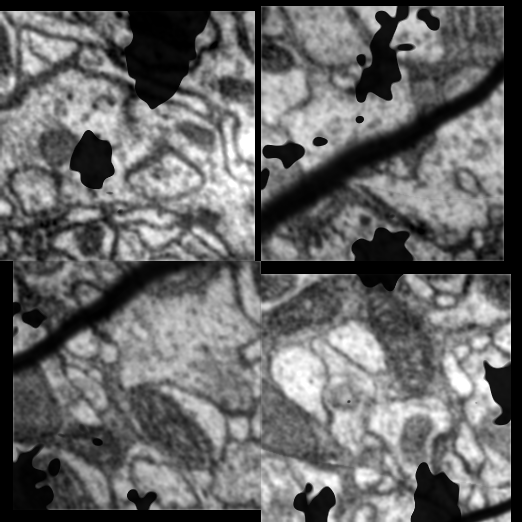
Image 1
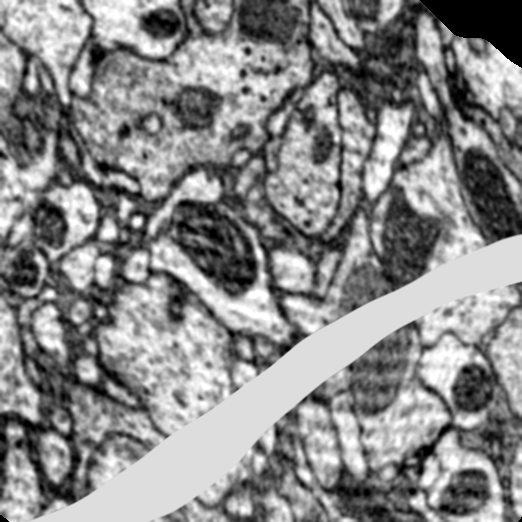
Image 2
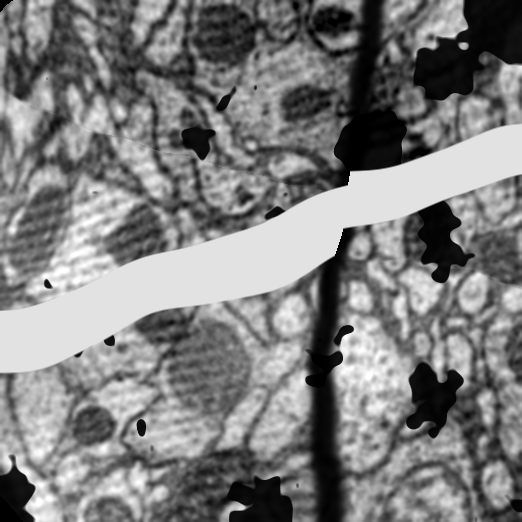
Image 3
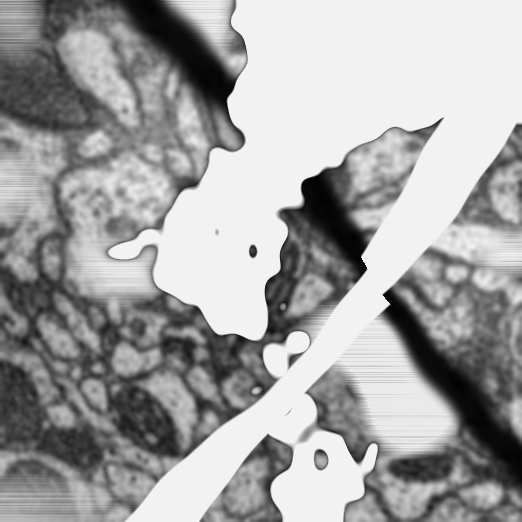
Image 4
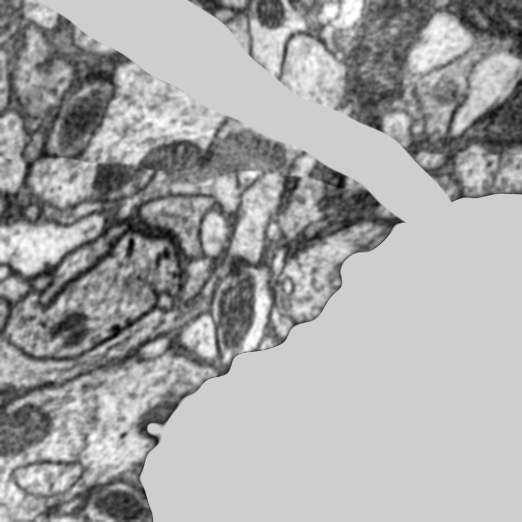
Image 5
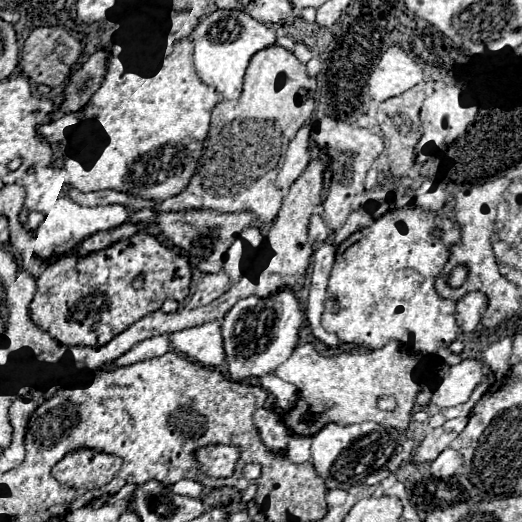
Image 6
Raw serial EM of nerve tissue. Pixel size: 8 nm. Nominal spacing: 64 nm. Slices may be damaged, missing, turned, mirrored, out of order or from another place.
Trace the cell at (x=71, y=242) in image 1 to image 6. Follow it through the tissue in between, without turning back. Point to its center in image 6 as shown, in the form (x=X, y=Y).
(x=164, y=517)

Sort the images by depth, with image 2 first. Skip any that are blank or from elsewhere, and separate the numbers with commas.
2, 3, 4, 5, 6, 1

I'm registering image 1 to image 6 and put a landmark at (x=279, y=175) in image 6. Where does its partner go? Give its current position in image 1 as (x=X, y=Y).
(x=480, y=451)

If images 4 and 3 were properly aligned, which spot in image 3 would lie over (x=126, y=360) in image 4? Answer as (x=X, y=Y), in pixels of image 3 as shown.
(x=430, y=291)

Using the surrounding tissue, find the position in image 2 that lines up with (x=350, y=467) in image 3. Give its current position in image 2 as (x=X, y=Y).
(x=216, y=499)

